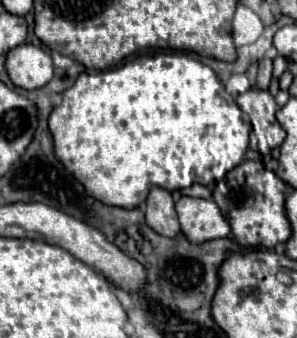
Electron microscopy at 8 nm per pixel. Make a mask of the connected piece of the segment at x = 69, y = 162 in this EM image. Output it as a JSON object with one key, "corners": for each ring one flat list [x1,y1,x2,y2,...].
{"corners":[[159,52,153,55,135,56,131,61,125,61,123,65,119,65,115,69,97,71,97,73,81,73,77,77,77,81,73,83,73,87,69,87,69,89,63,91,61,105,51,111,49,131,53,135,55,157,63,163,63,167,77,181,81,181,85,185,85,189,87,189,89,195,93,195,95,199,99,199,105,205,115,205,115,207,123,207,123,209,135,209,135,207,139,207,145,201,145,197,147,197,147,193,149,193,151,187,163,187,167,191,175,191,175,189,191,187,193,183,201,183,201,185,207,185,207,187,215,189,217,183,225,177,227,171,231,171,235,165,239,165,243,161,245,151,247,151,247,145,249,145,251,125,247,123,247,119,243,119,241,109,237,107,234,98,225,91,225,87,219,83,219,79,217,79,217,75,213,73,211,67,195,61,195,58,189,54]]}

